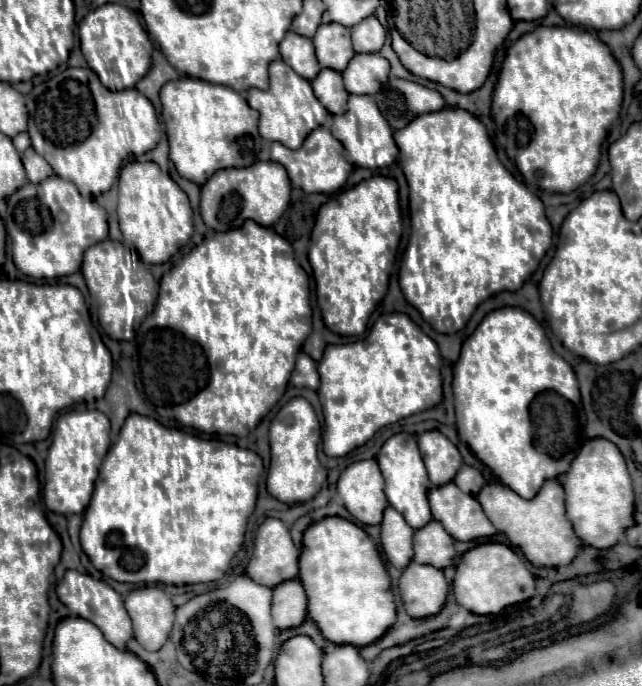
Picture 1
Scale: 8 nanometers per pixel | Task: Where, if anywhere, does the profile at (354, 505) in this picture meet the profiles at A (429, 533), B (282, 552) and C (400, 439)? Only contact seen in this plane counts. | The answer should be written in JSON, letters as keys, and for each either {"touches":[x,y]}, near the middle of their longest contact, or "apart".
{"A":"apart","B":"apart","C":{"touches":[383,481]}}

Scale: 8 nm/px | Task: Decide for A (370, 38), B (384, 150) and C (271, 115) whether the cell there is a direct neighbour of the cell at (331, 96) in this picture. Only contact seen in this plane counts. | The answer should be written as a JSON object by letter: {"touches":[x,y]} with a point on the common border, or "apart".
{"A":"apart","B":{"touches":[344,109]},"C":{"touches":[319,100]}}

